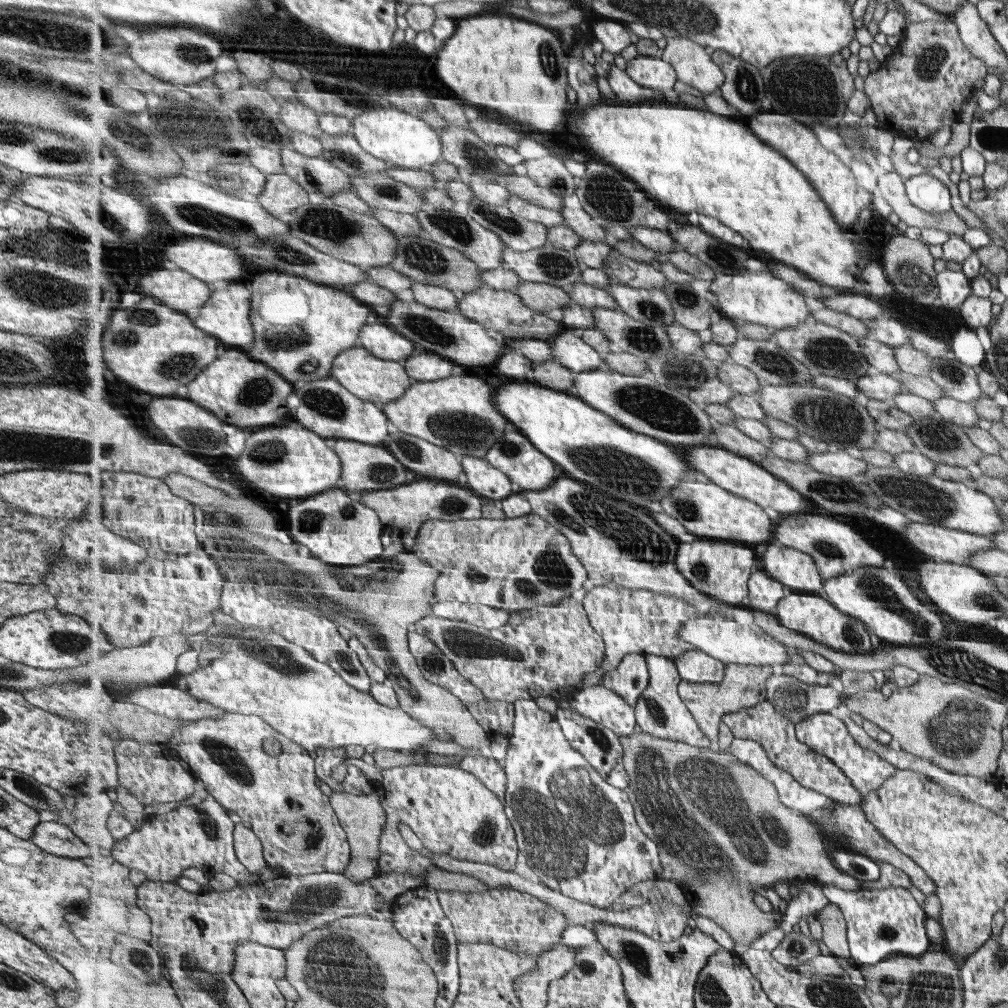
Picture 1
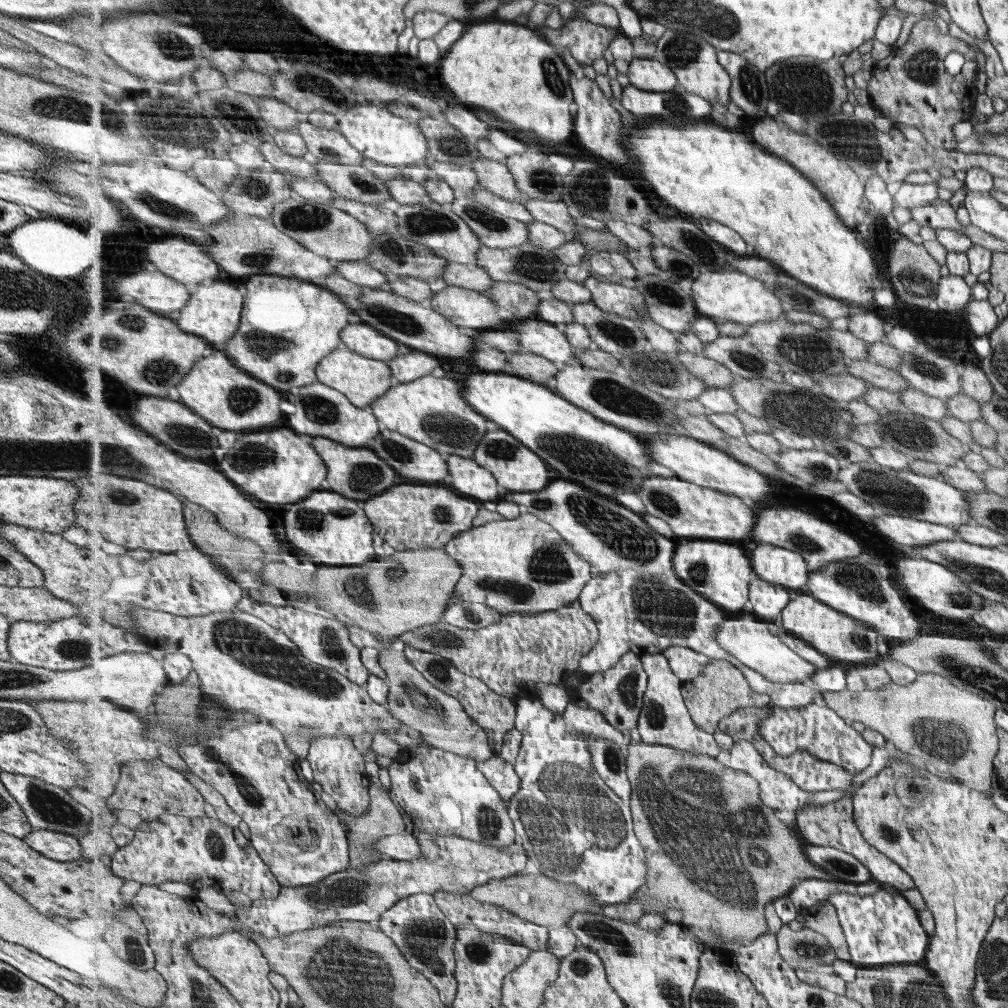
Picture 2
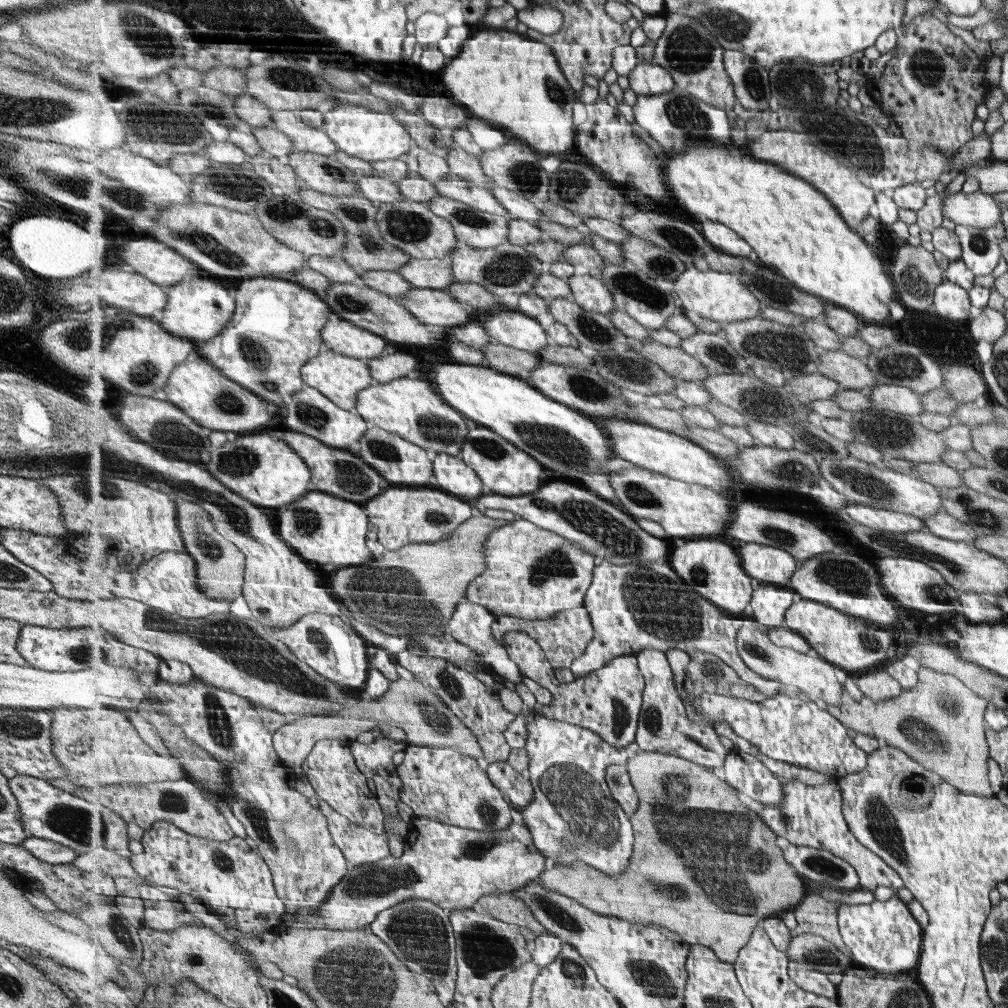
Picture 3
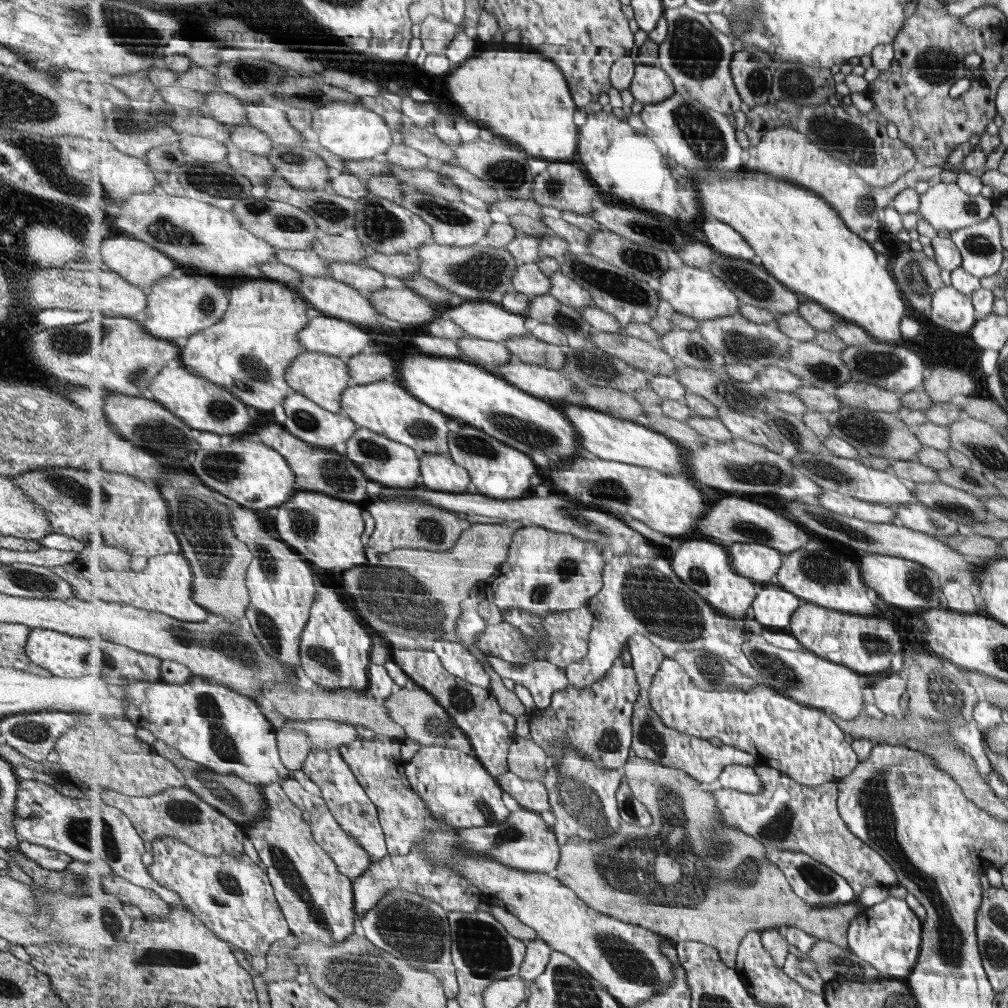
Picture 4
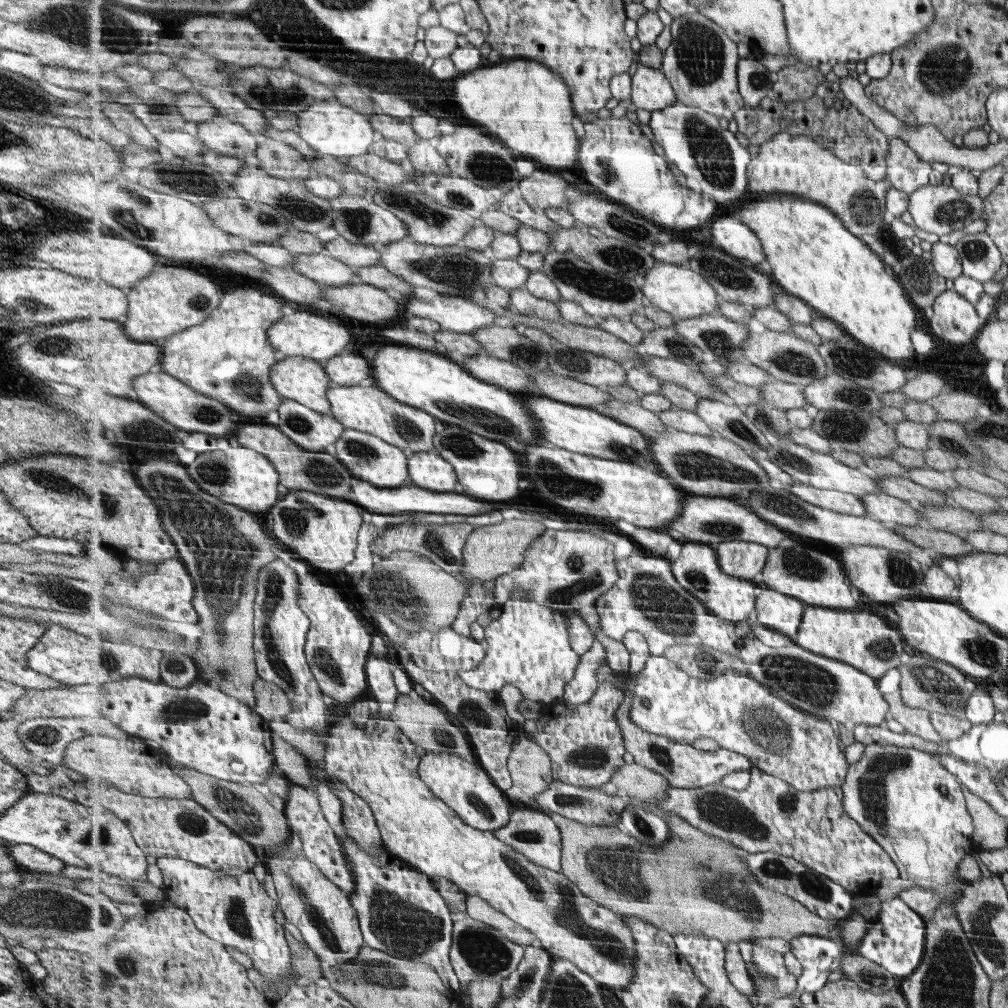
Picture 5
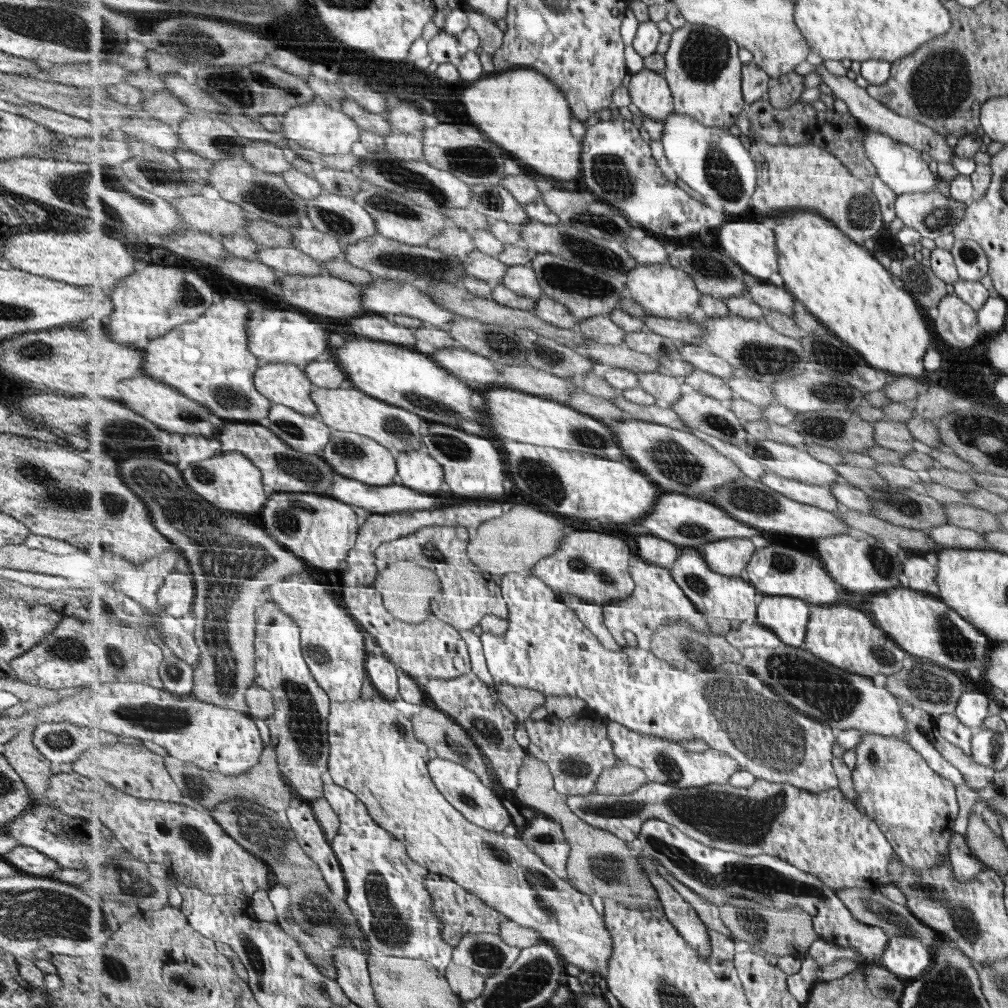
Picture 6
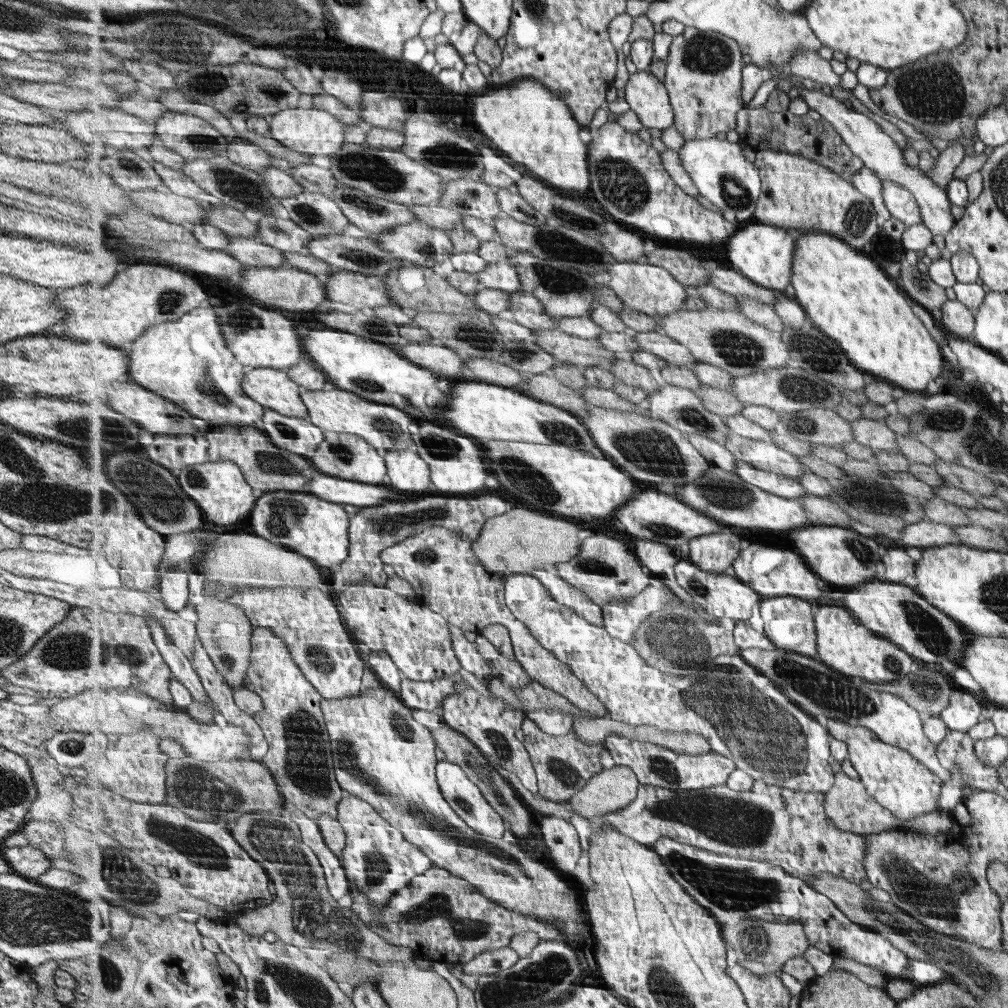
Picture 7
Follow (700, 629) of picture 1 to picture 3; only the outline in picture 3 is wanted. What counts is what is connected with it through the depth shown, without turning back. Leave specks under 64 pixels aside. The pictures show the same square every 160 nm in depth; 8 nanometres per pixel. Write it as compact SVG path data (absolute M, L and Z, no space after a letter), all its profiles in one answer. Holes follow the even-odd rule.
M750 614L743 617L743 626L738 634L739 655L743 661L753 670L768 680L775 680L783 685L797 687L801 694L807 696L811 702L821 702L827 705L839 706L848 701L843 682L845 674L835 664L821 658L813 658L807 654L791 650L787 647L777 646L769 636L759 630L755 619Z

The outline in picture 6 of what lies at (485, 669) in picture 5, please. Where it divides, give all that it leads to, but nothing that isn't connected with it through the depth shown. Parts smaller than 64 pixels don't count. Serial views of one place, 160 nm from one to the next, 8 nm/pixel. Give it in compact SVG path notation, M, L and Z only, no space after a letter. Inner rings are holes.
M530 573L506 574L501 578L501 585L502 593L509 609L509 628L504 635L493 635L485 632L480 635L482 643L484 644L484 654L486 655L489 671L493 674L495 687L498 685L512 685L525 689L537 690L543 693L543 695L547 695L548 699L562 698L563 696L580 697L588 702L589 710L593 710L595 713L599 714L599 716L606 718L609 722L619 722L619 724L623 724L623 726L634 732L669 739L675 743L679 743L681 740L703 739L707 744L710 744L711 747L722 750L733 756L733 758L736 758L740 762L741 768L747 769L756 779L767 778L767 780L775 782L775 778L783 778L783 782L787 782L785 784L797 786L801 788L801 790L807 790L811 793L821 793L839 787L841 783L840 778L835 768L833 768L833 758L835 758L835 756L833 756L835 734L833 734L832 728L829 728L829 725L823 724L823 722L813 719L809 715L805 715L799 709L793 707L791 702L787 702L785 698L775 693L766 683L759 684L762 680L757 676L751 676L751 674L749 674L749 678L745 676L745 678L743 678L743 682L747 682L747 686L745 686L745 684L741 682L743 670L741 670L741 672L739 672L739 670L735 672L737 663L733 664L733 674L735 674L735 678L727 678L725 672L706 674L705 672L679 670L677 667L671 666L671 663L658 658L658 655L655 655L651 649L631 649L629 646L626 646L621 648L619 652L611 651L607 649L606 646L603 646L603 643L593 632L591 632L590 627L585 626L585 623L578 617L578 614L574 610L571 610L571 607L567 606L565 601L560 600L556 592L550 586L547 586L547 583L543 582L538 576L533 576Z

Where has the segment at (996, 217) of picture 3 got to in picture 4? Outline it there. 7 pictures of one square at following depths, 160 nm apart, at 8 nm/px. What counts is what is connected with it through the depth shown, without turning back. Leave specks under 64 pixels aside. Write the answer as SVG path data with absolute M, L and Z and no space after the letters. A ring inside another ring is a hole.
M939 182L931 187L925 194L920 194L921 206L917 210L917 217L924 220L934 230L951 231L966 228L985 220L991 215L991 200L980 195L963 193L956 183Z

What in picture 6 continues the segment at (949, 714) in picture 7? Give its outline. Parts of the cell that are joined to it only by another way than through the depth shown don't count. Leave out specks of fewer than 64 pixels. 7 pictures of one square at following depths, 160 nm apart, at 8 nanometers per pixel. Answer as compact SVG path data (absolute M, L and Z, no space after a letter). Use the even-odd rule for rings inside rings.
M965 688L957 699L953 716L967 728L981 727L987 714L987 695L971 688Z

